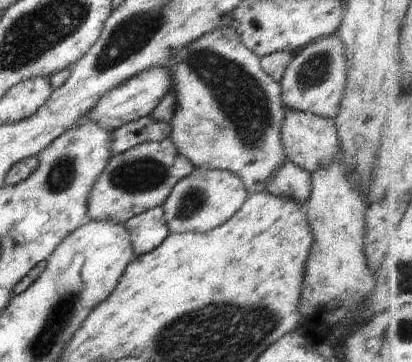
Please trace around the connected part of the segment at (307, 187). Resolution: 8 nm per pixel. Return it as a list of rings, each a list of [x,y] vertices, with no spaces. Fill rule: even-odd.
[[[286,160],[267,181],[265,185],[268,193],[291,197],[297,203],[307,202],[312,193],[311,176],[305,169],[297,167],[295,163]]]

